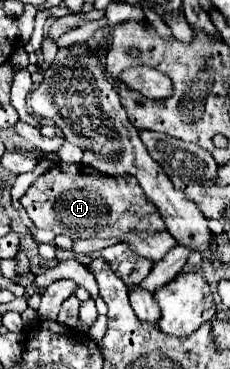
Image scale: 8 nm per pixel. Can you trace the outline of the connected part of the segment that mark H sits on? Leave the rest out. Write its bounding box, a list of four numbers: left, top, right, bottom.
[21,164,177,262]

